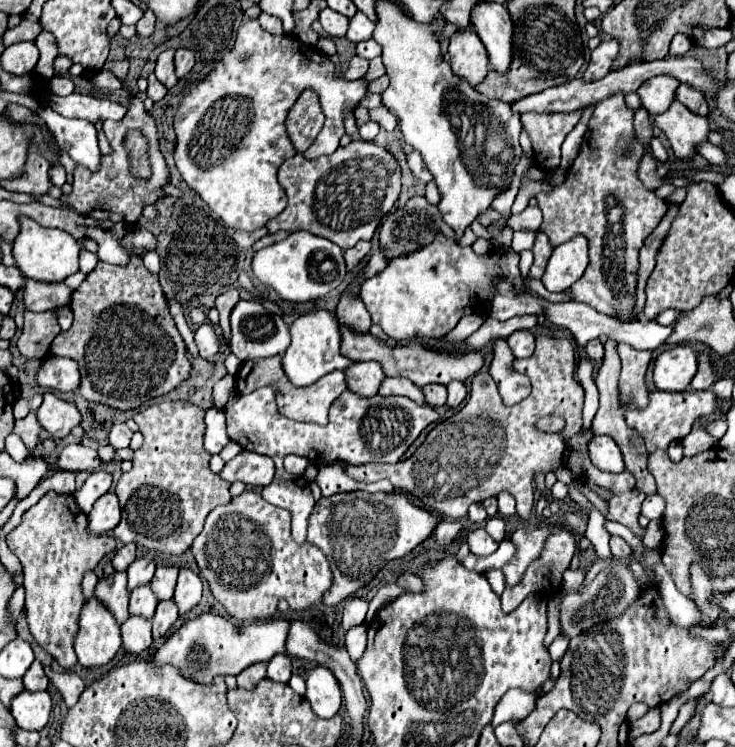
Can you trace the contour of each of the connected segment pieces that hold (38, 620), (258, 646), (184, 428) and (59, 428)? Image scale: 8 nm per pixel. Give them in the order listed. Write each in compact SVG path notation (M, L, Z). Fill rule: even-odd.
M47 491L37 505L25 511L21 523L7 533L9 549L19 557L25 575L25 611L35 641L65 669L77 663L73 641L79 631L79 615L85 605L81 579L115 549L115 537L89 533L87 515L75 509L73 495Z
M203 613L197 619L187 621L169 637L167 643L155 653L153 663L173 665L181 671L183 677L195 679L201 685L211 685L213 679L219 675L239 675L253 663L269 661L273 655L285 653L287 631L287 619L269 619L239 627L221 615Z
M163 401L149 405L141 411L135 411L133 419L139 425L139 431L143 433L145 443L141 449L135 451L133 469L129 473L123 473L115 487L115 493L121 503L121 523L113 529L113 533L119 541L135 543L163 553L181 555L191 547L193 539L203 529L205 517L217 505L225 505L231 501L229 495L231 485L209 469L211 455L203 449L203 433L205 433L203 415L205 411L189 401Z
M45 393L43 405L37 409L37 421L53 439L63 439L81 423L81 413L75 403L67 403L53 393Z

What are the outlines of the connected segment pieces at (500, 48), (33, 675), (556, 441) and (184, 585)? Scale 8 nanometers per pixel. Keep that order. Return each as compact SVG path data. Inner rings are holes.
M479 1L471 11L471 23L483 41L489 63L495 71L505 73L513 61L513 23L505 5Z
M33 661L33 665L29 667L29 671L23 677L23 683L25 683L27 691L43 691L43 689L47 689L49 679L47 679L47 675L43 671L43 665L39 661Z
M539 335L535 339L535 353L531 357L515 359L513 367L519 373L525 373L531 377L533 391L527 399L521 403L507 407L503 405L497 385L493 377L487 371L479 371L473 381L471 381L471 395L467 405L455 413L453 417L441 421L435 429L429 431L425 437L425 443L405 461L399 463L365 463L359 467L349 467L347 463L341 463L343 471L355 479L355 481L379 481L379 479L389 479L395 489L405 491L415 495L425 509L433 511L437 517L447 517L447 519L463 519L467 515L467 507L471 503L483 503L485 499L497 497L501 491L509 491L515 501L517 501L517 515L521 519L527 519L533 511L533 477L537 473L547 473L555 471L561 465L561 457L565 451L565 439L571 435L577 435L581 431L581 409L583 409L583 387L575 381L575 357L573 357L573 345L569 339L553 339ZM547 415L557 415L565 419L565 429L559 433L545 433L537 427L537 421Z
M183 567L179 571L179 579L177 579L177 587L175 587L175 597L173 597L173 601L179 607L179 615L181 617L199 603L201 589L203 589L203 583L201 583L199 575L195 571Z

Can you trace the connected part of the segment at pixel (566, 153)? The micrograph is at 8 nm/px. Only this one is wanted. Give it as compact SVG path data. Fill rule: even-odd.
M593 105L591 107L585 107L581 121L567 135L567 139L565 139L563 147L561 147L561 163L559 163L559 169L569 169L571 163L575 161L575 155L579 155L579 147L581 147L581 141L583 141L585 131L587 131L587 121L589 121L591 113L593 113Z

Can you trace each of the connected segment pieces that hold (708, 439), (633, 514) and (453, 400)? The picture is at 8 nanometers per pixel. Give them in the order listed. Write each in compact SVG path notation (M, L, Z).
M699 419L699 423L695 423L695 431L691 431L685 439L683 439L683 445L685 445L685 455L691 457L691 455L697 455L697 453L703 453L703 451L709 451L713 447L717 447L717 439L713 435L707 435L707 431L703 431L703 419Z
M585 459L585 469L587 469L591 481L595 481L597 485L607 487L607 489L613 491L613 497L609 499L607 519L627 525L631 531L635 531L641 537L643 529L637 525L637 517L639 517L639 507L641 507L645 495L635 489L633 475L629 471L623 471L619 475L603 473L603 471L595 469L589 463L589 459Z
M451 381L447 385L447 391L449 391L449 397L447 397L449 407L459 407L461 401L465 399L465 395L467 395L467 389L465 389L465 385L461 381Z

